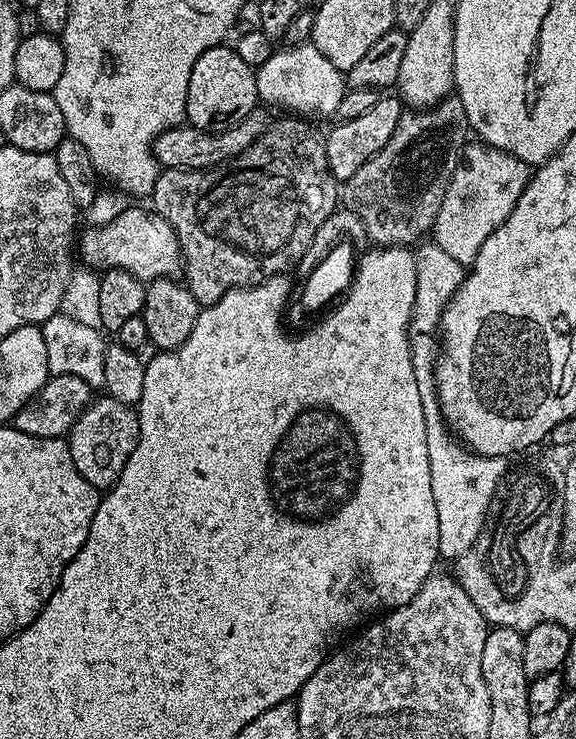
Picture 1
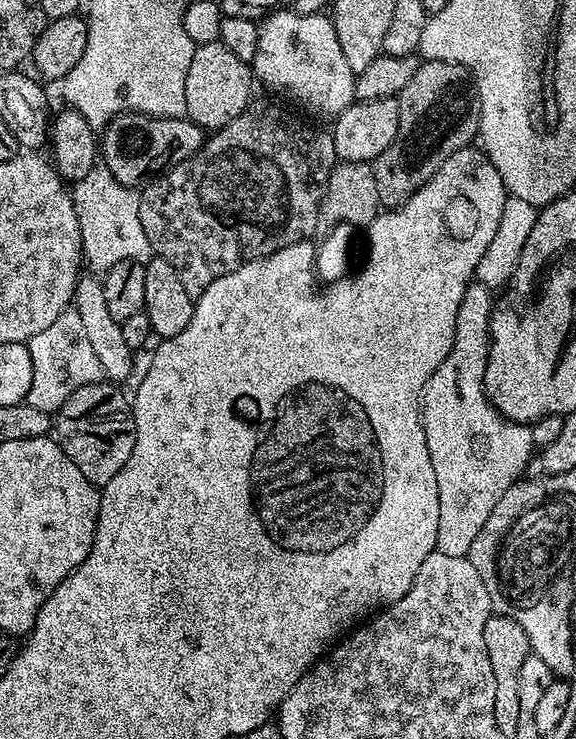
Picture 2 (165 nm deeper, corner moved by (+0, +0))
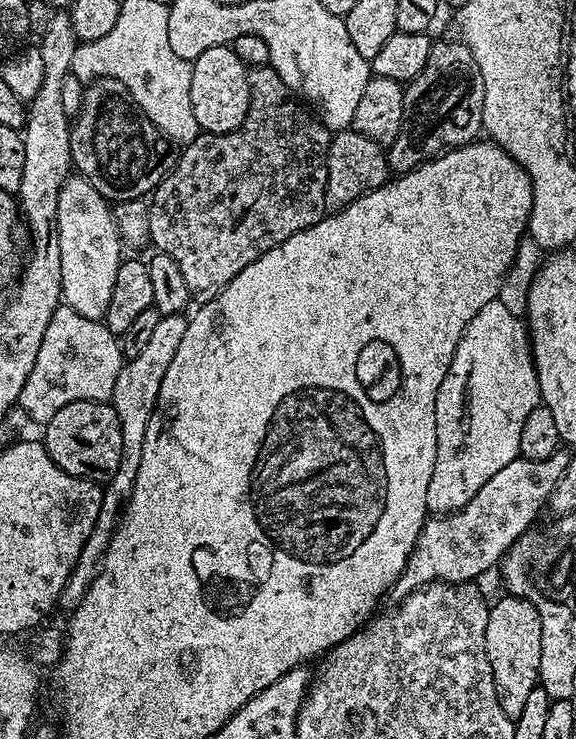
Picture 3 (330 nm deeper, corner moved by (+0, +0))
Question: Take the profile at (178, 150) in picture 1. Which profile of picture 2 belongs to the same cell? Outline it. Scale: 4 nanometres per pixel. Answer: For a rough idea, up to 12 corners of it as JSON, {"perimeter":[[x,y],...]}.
{"perimeter":[[116,116],[102,164],[143,189],[203,146],[205,129],[178,116]]}

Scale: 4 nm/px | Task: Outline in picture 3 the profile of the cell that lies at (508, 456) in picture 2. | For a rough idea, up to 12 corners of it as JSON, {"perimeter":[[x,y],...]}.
{"perimeter":[[486,302],[438,386],[429,513],[520,456],[541,407],[525,321]]}

